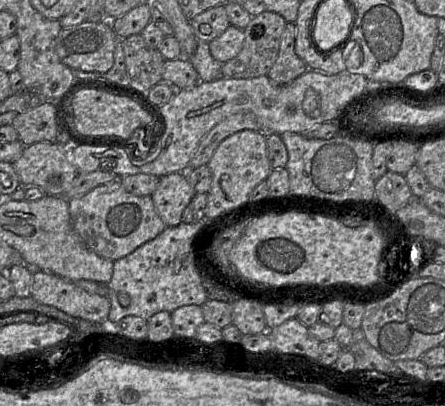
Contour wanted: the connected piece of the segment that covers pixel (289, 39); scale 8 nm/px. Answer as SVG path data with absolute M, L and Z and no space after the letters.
M287 23L277 59L267 74L268 78L275 84L288 84L308 70L305 62L295 53L295 38L295 23Z

